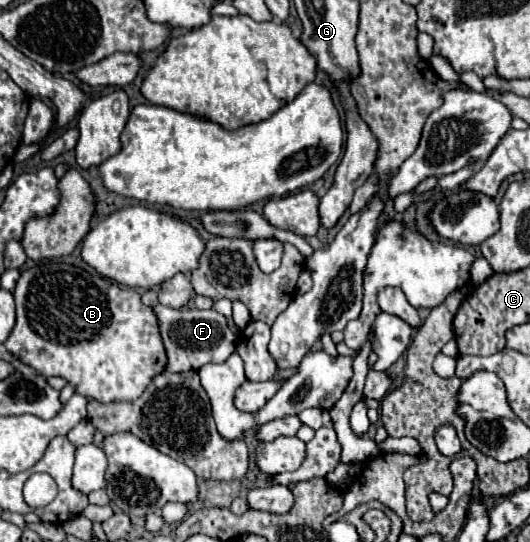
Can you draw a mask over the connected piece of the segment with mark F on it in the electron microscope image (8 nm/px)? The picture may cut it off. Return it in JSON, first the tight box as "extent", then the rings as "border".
{"extent":[153,304,235,372],"border":[[[163,304],[153,306],[153,312],[159,320],[161,338],[167,350],[167,370],[169,372],[185,372],[199,370],[209,362],[225,362],[235,352],[235,334],[229,330],[227,320],[217,310],[175,310]]]}

